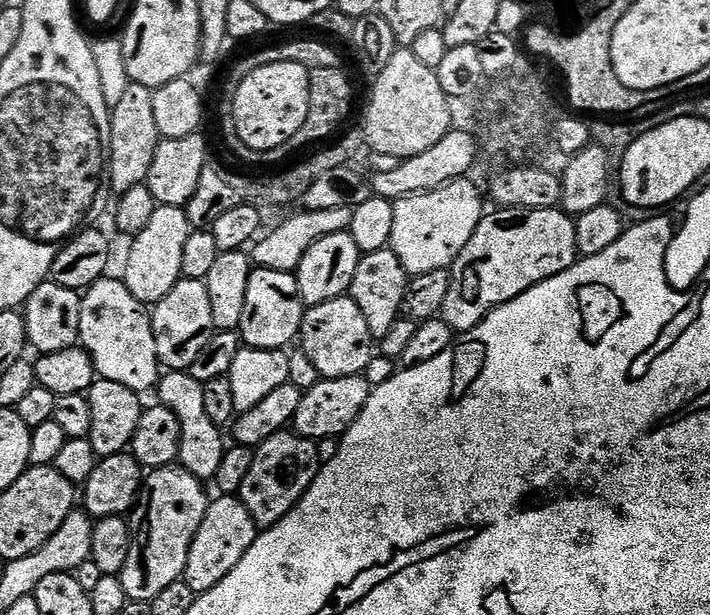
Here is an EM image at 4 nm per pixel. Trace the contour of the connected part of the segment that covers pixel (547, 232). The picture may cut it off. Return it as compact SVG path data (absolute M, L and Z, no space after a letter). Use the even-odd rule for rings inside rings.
M560 208L492 211L480 221L450 269L450 294L446 294L442 318L456 334L477 328L498 306L518 298L546 278L562 274L578 259L576 221L569 213Z

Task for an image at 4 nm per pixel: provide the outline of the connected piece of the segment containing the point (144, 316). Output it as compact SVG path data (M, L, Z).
M105 278L93 284L82 296L82 326L80 327L80 344L91 353L99 379L118 382L134 390L137 394L145 394L157 387L162 375L162 365L158 358L158 350L154 342L154 330L149 309L130 294L123 279Z

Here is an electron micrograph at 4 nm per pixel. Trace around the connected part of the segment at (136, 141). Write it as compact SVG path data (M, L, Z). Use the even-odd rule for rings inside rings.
M129 83L126 94L112 110L112 150L108 154L107 179L112 179L112 188L116 194L134 190L134 186L145 183L150 174L150 164L161 142L158 121L154 118L153 89L141 84Z

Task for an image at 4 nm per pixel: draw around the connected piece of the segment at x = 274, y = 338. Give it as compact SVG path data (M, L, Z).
M253 267L250 286L246 286L246 310L238 329L241 341L249 348L287 349L287 344L300 335L305 311L299 282L293 273Z

